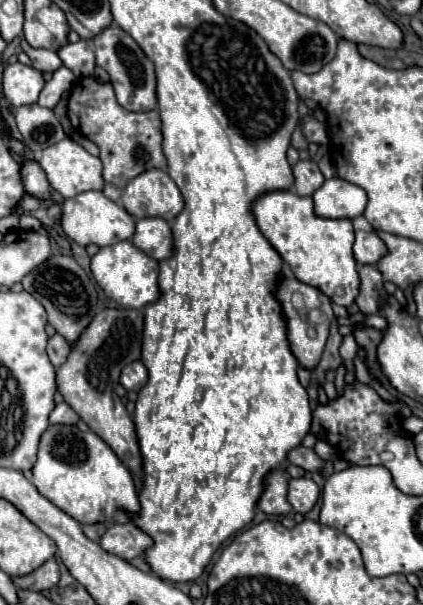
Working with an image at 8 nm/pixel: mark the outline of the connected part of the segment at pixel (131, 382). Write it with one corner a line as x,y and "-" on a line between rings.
141,360
129,364
123,368
121,372
121,384
127,388
127,390
135,390
139,392
145,384
147,384
147,368

